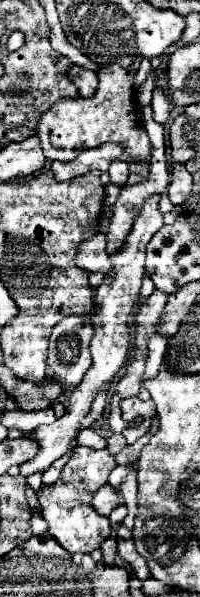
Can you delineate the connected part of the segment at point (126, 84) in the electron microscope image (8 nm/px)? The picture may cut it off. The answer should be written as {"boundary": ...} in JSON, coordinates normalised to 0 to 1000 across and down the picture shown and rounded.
{"boundary":[[[595,107],[525,111],[495,121],[495,147],[465,164],[315,164],[275,171],[235,191],[205,194],[185,224],[205,231],[215,258],[245,268],[365,268],[395,251],[485,248],[515,238],[605,238],[625,241],[625,261],[665,268],[735,268],[755,261],[755,238],[695,208],[665,127],[685,107],[615,114]]]}

